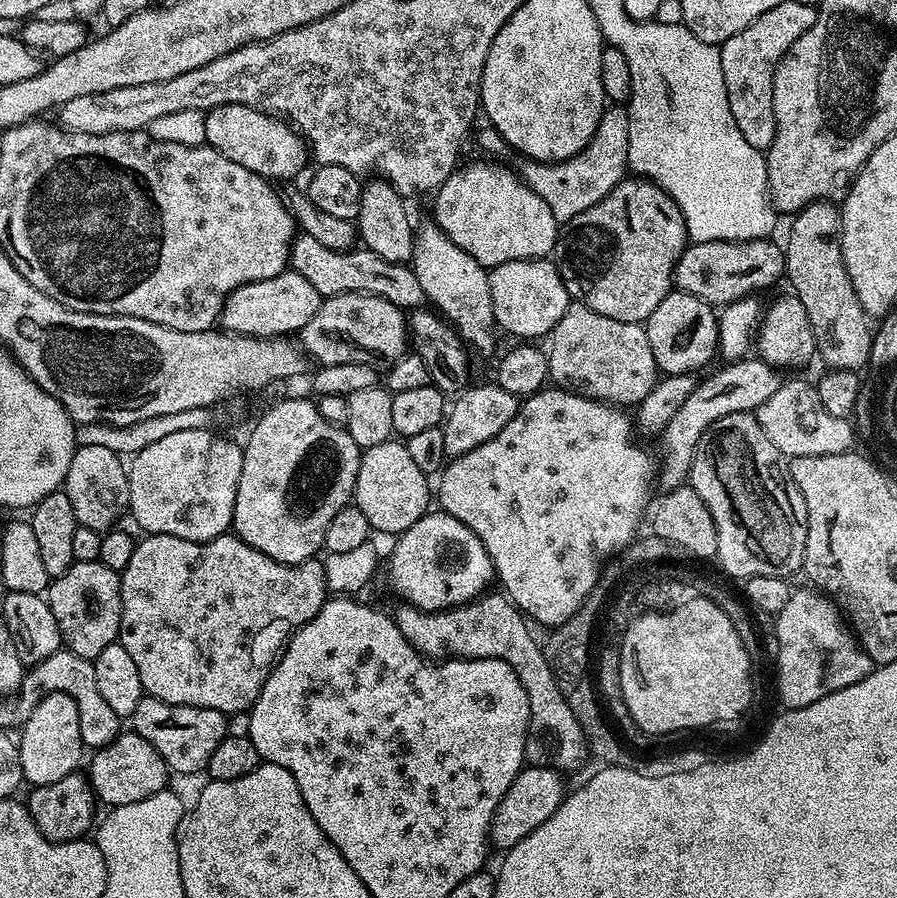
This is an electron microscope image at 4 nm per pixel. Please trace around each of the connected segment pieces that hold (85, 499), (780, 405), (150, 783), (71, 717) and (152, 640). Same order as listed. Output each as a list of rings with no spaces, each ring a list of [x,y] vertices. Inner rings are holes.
[[[105,446],[77,447],[70,470],[66,470],[62,490],[70,498],[70,506],[74,506],[76,522],[81,528],[98,530],[103,534],[115,529],[120,515],[129,511],[128,468],[120,454]]]
[[[796,380],[781,383],[778,390],[762,407],[755,409],[754,415],[760,421],[762,430],[778,446],[782,453],[792,456],[825,456],[826,454],[842,454],[853,447],[854,428],[848,420],[834,418],[820,404],[815,387],[811,383],[800,384]]]
[[[121,733],[114,742],[97,749],[93,756],[88,770],[89,783],[97,799],[101,803],[108,803],[109,807],[141,801],[167,787],[166,782],[170,777],[168,764],[150,742],[136,733]]]
[[[51,692],[46,694],[34,706],[30,718],[18,736],[20,765],[24,771],[24,780],[32,786],[53,784],[58,778],[66,778],[81,766],[80,759],[86,755],[78,706],[68,692]],[[24,732],[24,733],[23,733]]]
[[[148,534],[136,545],[130,562],[126,562],[124,571],[120,573],[120,635],[118,642],[130,654],[134,667],[138,670],[138,678],[142,682],[147,695],[158,698],[162,702],[209,708],[225,714],[246,712],[255,704],[266,678],[280,655],[284,651],[292,634],[306,622],[310,622],[322,610],[325,600],[329,599],[328,582],[323,563],[313,558],[301,564],[283,564],[250,546],[235,534],[215,536],[212,540],[197,542],[178,538],[170,534]]]

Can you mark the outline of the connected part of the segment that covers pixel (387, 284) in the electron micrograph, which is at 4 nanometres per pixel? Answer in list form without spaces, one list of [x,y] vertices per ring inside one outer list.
[[[300,234],[292,241],[290,257],[291,271],[302,274],[306,282],[318,290],[321,298],[361,292],[389,300],[394,306],[405,310],[420,310],[425,307],[426,297],[422,286],[418,286],[418,278],[408,264],[386,262],[386,258],[378,258],[369,248],[353,247],[351,250],[330,250],[315,238]]]

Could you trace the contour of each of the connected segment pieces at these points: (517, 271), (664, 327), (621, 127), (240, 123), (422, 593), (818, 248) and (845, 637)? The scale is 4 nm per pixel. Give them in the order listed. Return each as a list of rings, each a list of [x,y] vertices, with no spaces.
[[[548,258],[502,262],[497,268],[489,271],[488,281],[490,282],[490,302],[497,325],[501,329],[504,327],[512,336],[520,336],[516,338],[524,342],[539,341],[539,336],[547,337],[554,330],[558,318],[562,318],[562,314],[566,314],[570,303],[570,297],[564,280],[560,276],[560,271],[557,270],[555,263]]]
[[[670,290],[666,294],[666,298],[662,298],[662,302],[658,302],[654,314],[650,314],[650,318],[646,321],[646,327],[650,350],[654,354],[654,362],[664,376],[696,374],[699,373],[699,368],[704,368],[712,359],[717,359],[720,347],[720,321],[717,309],[694,294]]]
[[[610,106],[598,122],[594,138],[574,158],[554,164],[543,164],[526,158],[517,159],[514,171],[524,184],[530,186],[550,207],[557,223],[565,224],[583,210],[596,205],[618,184],[628,172],[629,118],[627,111],[620,106]]]
[[[223,104],[221,108],[211,109],[206,116],[204,140],[208,147],[218,150],[218,154],[226,154],[226,158],[230,158],[230,162],[238,162],[238,166],[246,166],[246,170],[272,182],[294,179],[303,170],[304,163],[309,163],[310,160],[304,137],[295,128],[289,126],[285,121],[271,116],[269,112],[247,108],[245,104]]]
[[[432,510],[414,526],[407,528],[405,532],[399,533],[396,545],[392,548],[392,561],[388,564],[388,576],[392,579],[392,584],[405,596],[405,601],[424,612],[441,612],[444,609],[456,609],[461,605],[471,604],[477,597],[487,589],[487,584],[494,580],[494,569],[492,567],[492,555],[486,550],[470,530],[458,518],[454,518],[450,513],[443,510]]]
[[[817,200],[808,204],[791,217],[792,225],[788,228],[788,244],[783,245],[784,267],[786,280],[792,283],[791,291],[806,306],[806,314],[810,318],[810,326],[814,330],[816,350],[819,359],[828,363],[829,369],[851,368],[863,369],[869,363],[873,340],[873,329],[868,329],[870,317],[865,312],[862,302],[858,302],[858,294],[848,277],[848,271],[842,258],[840,245],[840,208],[835,203],[827,200]]]
[[[819,590],[812,592],[793,591],[790,602],[775,613],[776,620],[776,692],[784,703],[785,709],[805,708],[818,698],[826,698],[826,694],[834,694],[838,690],[846,690],[846,686],[854,686],[854,682],[862,682],[874,671],[874,665],[860,647],[859,639],[853,629],[846,623],[841,609],[825,593]]]

